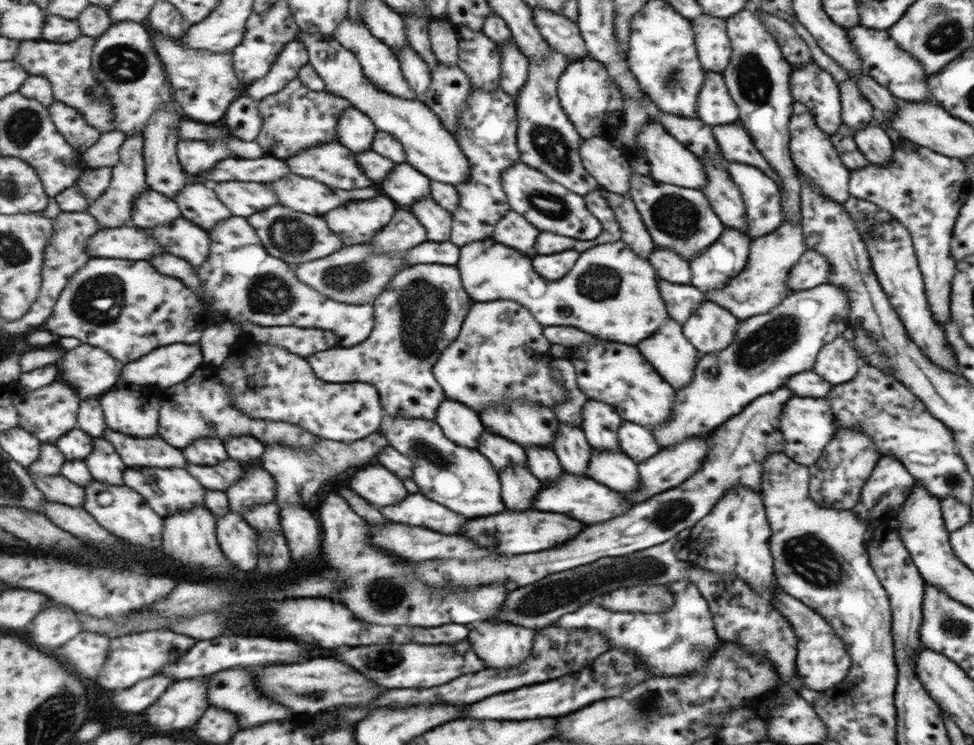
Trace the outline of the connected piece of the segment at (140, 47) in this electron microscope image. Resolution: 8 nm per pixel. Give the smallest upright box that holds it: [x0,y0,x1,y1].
[92,20,173,138]

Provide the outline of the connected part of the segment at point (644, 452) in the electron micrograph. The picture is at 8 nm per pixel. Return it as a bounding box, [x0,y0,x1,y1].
[617,421,661,463]

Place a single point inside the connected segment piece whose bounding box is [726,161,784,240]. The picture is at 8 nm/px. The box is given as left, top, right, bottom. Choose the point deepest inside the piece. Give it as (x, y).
(761, 195)

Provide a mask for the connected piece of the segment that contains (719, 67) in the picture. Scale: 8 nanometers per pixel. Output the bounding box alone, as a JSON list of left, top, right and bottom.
[690,12,730,74]

